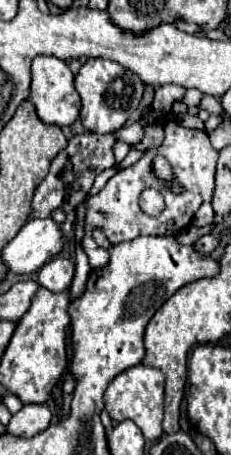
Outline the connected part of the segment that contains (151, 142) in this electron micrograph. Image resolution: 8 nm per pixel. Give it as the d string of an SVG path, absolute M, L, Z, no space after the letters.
M150 125L150 127L146 127L146 135L144 135L142 143L138 143L134 149L146 151L146 149L158 147L162 143L162 139L164 139L164 129L160 125Z

